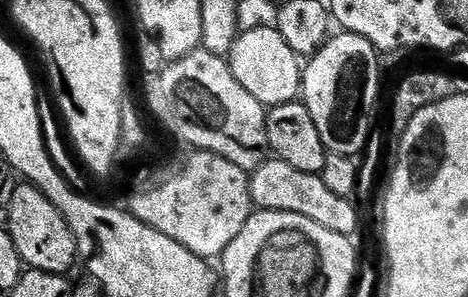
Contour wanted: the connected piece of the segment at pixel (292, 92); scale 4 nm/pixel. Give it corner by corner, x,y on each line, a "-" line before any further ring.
255,28
254,31
240,31
230,48
227,57
229,71
259,100
266,106
278,106
288,102
298,101
302,93
301,79
303,77
302,59
283,40
283,36
276,28

